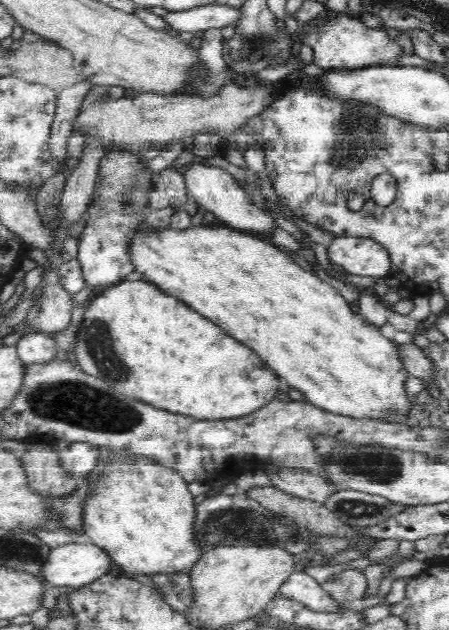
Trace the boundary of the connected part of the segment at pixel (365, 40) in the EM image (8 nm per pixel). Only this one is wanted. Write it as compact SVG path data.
M334 18L320 30L308 34L302 43L313 48L313 63L322 68L357 68L364 64L394 60L400 56L400 46L382 28L370 28L356 18Z

